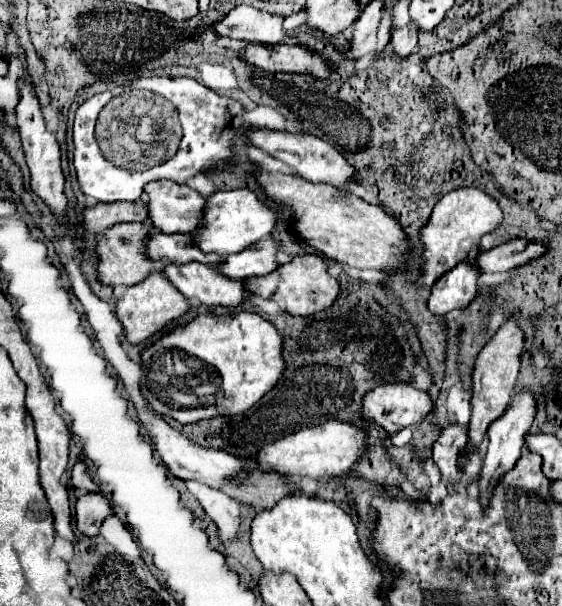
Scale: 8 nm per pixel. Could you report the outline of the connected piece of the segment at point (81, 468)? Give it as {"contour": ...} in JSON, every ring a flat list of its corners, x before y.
{"contour":[[82,459,72,469,72,483,74,483,74,487,84,489,84,491,98,491,98,485,88,475,88,465]]}

